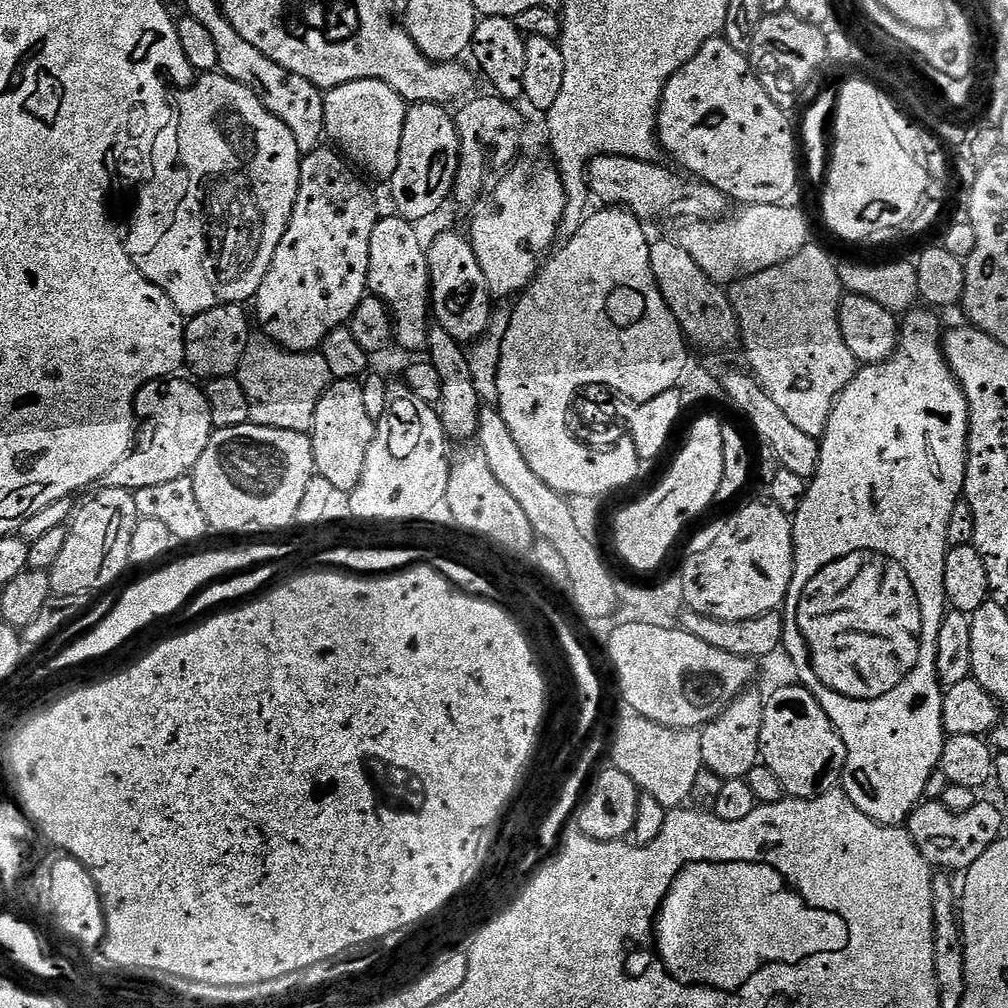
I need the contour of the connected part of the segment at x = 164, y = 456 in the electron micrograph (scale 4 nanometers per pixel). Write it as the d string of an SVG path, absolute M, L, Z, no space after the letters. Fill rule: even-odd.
M181 378L164 383L152 380L136 396L136 418L139 428L135 447L114 470L104 476L103 487L136 491L158 486L171 479L187 476L202 456L214 431L207 393Z

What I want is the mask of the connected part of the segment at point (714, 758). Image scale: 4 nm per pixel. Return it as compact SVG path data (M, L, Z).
M752 691L741 692L740 697L726 711L699 729L704 766L721 776L724 781L745 779L749 770L760 760L765 697Z

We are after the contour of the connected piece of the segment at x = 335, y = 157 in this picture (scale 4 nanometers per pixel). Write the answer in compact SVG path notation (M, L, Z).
M321 146L313 152L303 153L300 189L292 217L286 226L286 234L282 234L282 242L278 242L270 270L266 278L262 278L262 286L258 286L254 297L256 316L264 327L263 335L287 352L316 352L335 328L351 321L354 310L358 310L365 296L369 295L370 234L374 233L380 216L375 209L373 189L359 178L353 165L335 147Z

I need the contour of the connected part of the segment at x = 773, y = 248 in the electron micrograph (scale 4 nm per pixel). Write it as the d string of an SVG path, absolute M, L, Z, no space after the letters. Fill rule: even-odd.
M791 203L783 204L750 204L739 209L740 213L729 214L715 221L716 228L703 220L684 222L679 225L680 233L674 236L677 244L702 266L702 270L713 282L721 286L732 286L741 280L750 278L762 270L770 270L770 266L778 266L790 258L794 258L803 249L808 247L808 220L800 208L791 208Z

